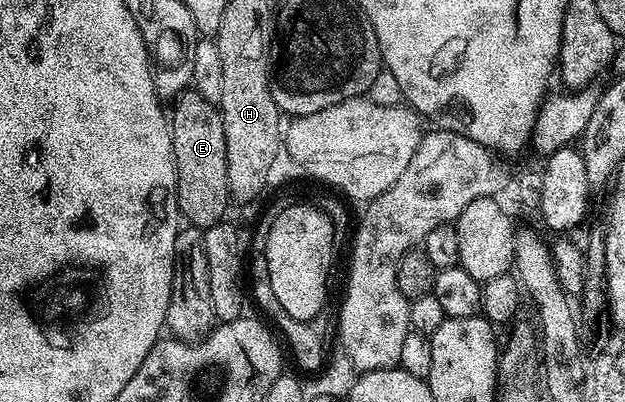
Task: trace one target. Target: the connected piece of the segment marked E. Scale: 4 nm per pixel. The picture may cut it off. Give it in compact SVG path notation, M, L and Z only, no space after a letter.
M193 88L182 91L174 102L175 111L170 111L169 121L180 215L192 226L216 226L228 217L227 202L232 201L226 163L223 112L216 103L205 100L205 96L201 96Z

